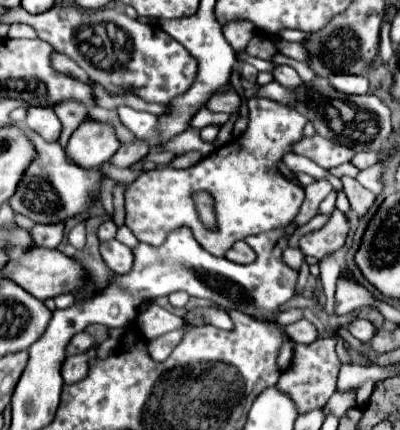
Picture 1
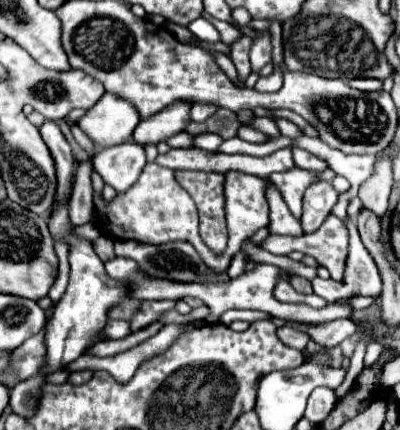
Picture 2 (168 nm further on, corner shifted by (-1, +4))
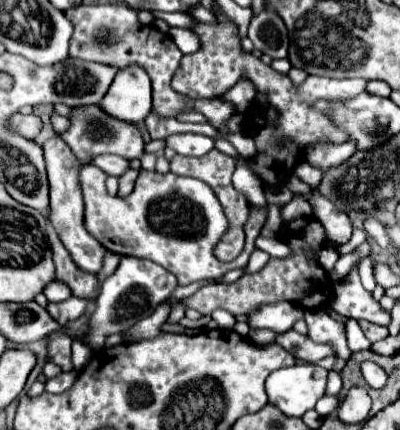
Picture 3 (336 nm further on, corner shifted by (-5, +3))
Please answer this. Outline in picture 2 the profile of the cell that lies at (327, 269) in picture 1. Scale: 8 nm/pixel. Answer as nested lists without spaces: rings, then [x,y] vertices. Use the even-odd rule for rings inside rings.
[[[355,296],[350,299],[344,298],[344,300],[336,300],[336,302],[347,302],[353,309],[364,309],[375,303],[374,297]]]

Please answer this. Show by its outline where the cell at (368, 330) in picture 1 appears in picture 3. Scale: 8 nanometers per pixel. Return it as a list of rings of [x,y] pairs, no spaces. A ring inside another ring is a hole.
[[[312,309],[306,311],[306,325],[308,325],[308,337],[316,343],[332,343],[338,351],[338,357],[348,359],[350,349],[346,345],[346,331],[344,327],[334,321],[324,309]]]

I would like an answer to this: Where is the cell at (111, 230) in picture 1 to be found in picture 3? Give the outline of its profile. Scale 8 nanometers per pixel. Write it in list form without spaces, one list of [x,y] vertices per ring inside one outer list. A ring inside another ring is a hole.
[[[129,169],[119,178],[118,196],[124,197],[132,192],[138,174],[138,170]]]

